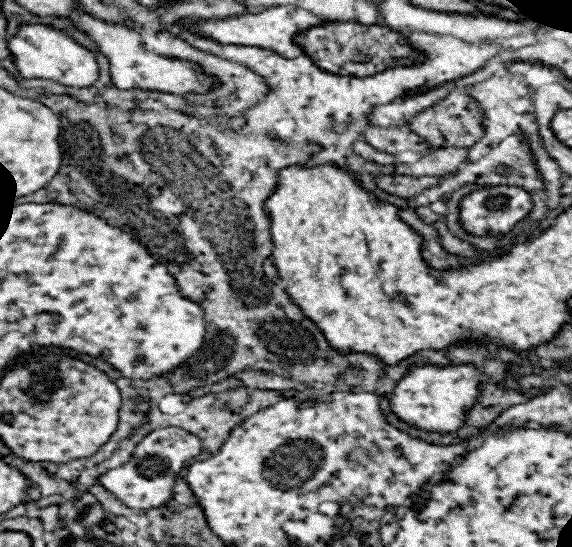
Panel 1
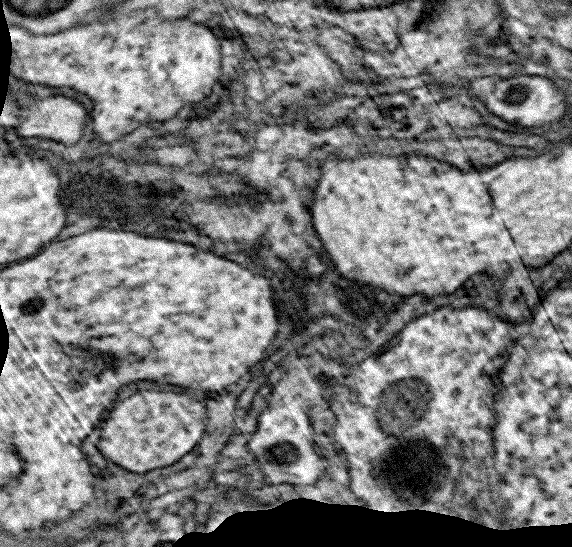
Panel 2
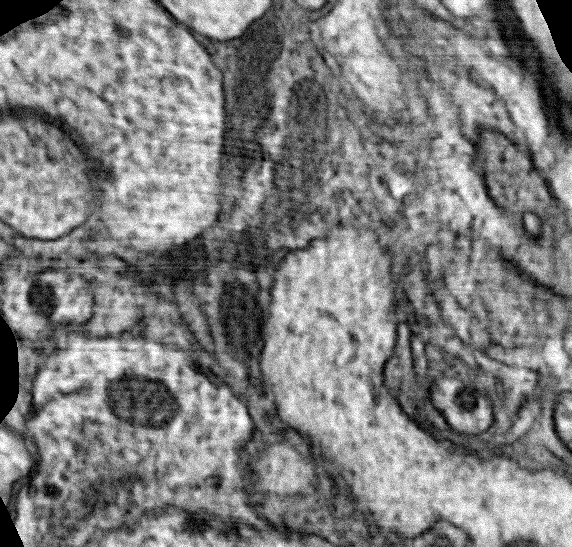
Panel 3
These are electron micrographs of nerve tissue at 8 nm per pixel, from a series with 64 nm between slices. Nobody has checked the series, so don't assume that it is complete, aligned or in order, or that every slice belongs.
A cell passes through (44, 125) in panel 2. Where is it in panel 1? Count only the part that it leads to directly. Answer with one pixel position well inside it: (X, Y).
(40, 50)

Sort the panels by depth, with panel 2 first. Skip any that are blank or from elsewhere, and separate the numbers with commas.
2, 3, 1

